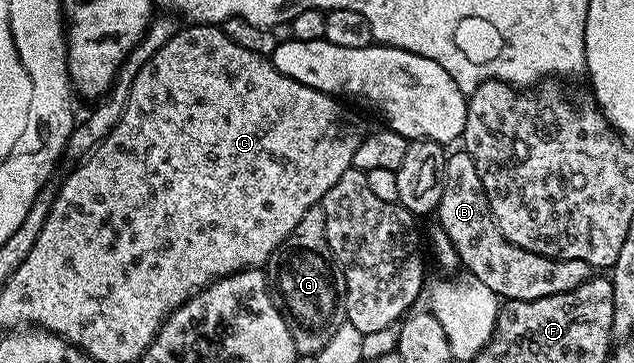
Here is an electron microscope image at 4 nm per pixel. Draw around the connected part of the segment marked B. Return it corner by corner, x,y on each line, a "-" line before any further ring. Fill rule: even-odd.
465,151
458,152
448,152
443,162
443,190
437,210
437,223
445,235
449,235
449,243
453,243
457,251
460,266
470,276
485,283
489,291
507,301
528,301
573,291
573,287
581,287
581,283
591,278
593,266
581,259
558,261
509,243
493,219
489,199
473,159

